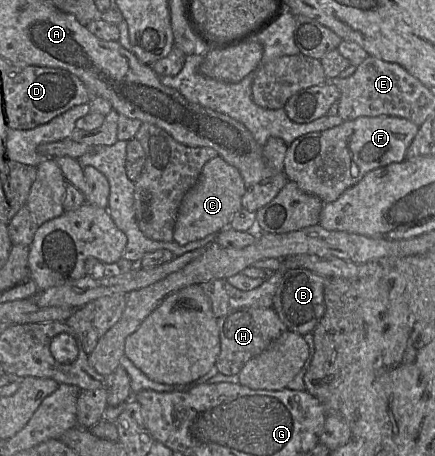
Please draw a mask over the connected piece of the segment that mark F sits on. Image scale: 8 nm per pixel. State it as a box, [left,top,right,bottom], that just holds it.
[283,115,419,203]

